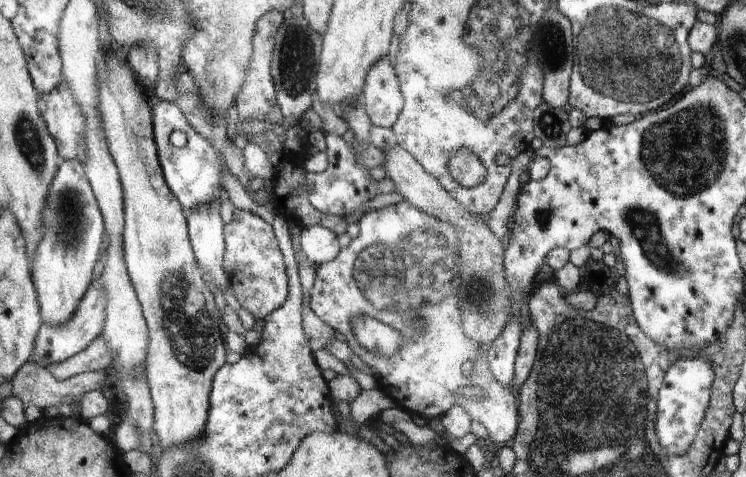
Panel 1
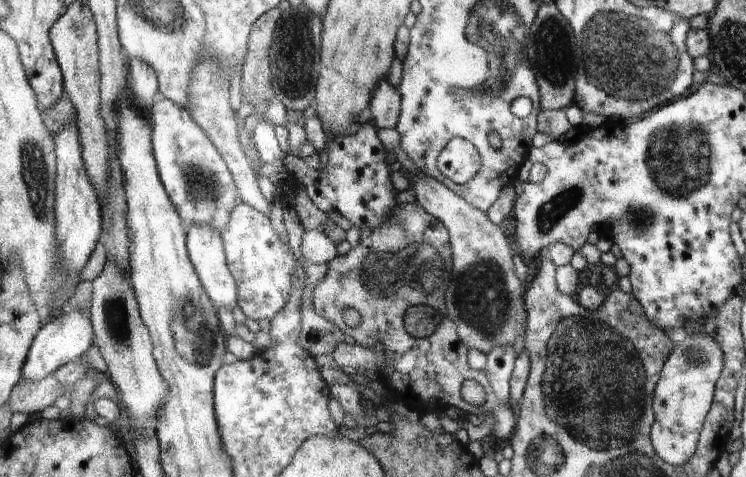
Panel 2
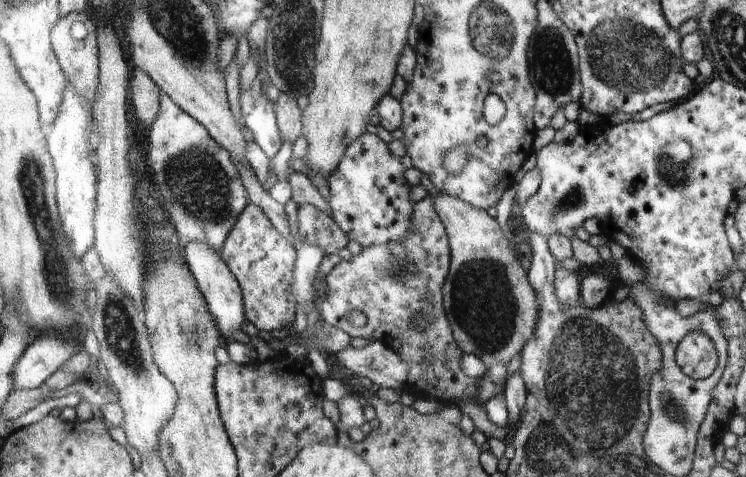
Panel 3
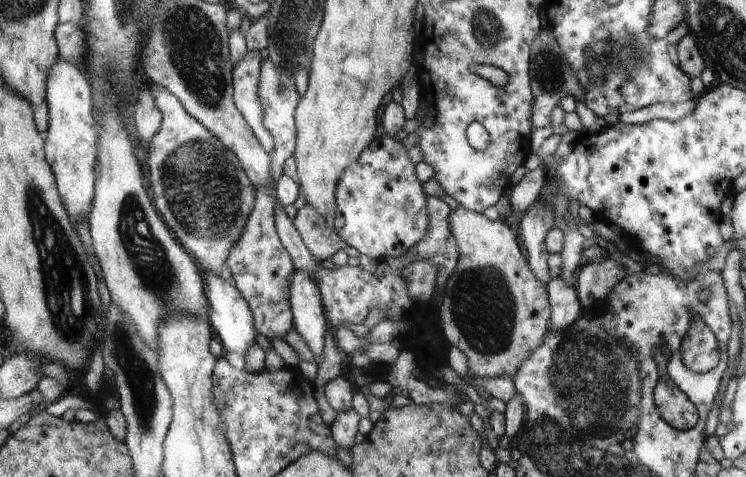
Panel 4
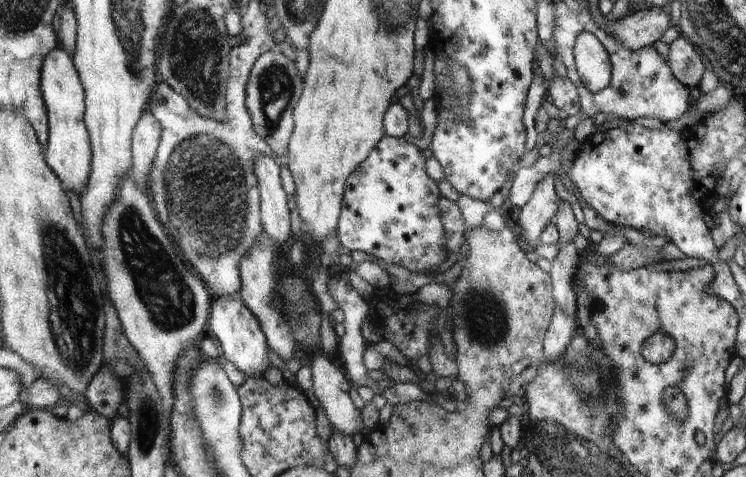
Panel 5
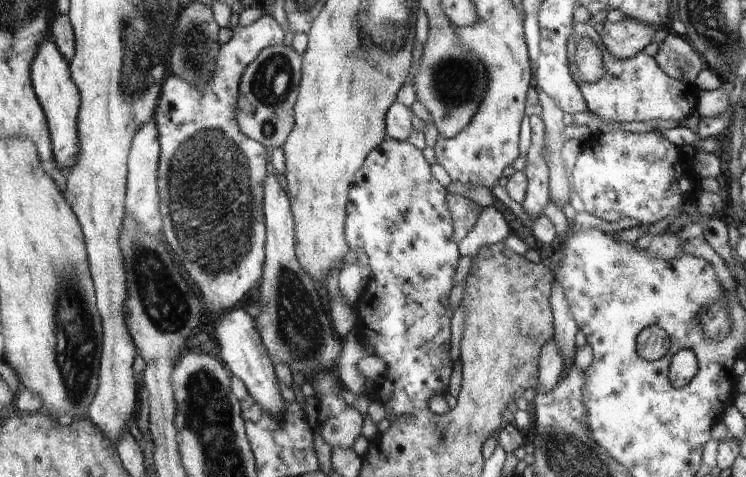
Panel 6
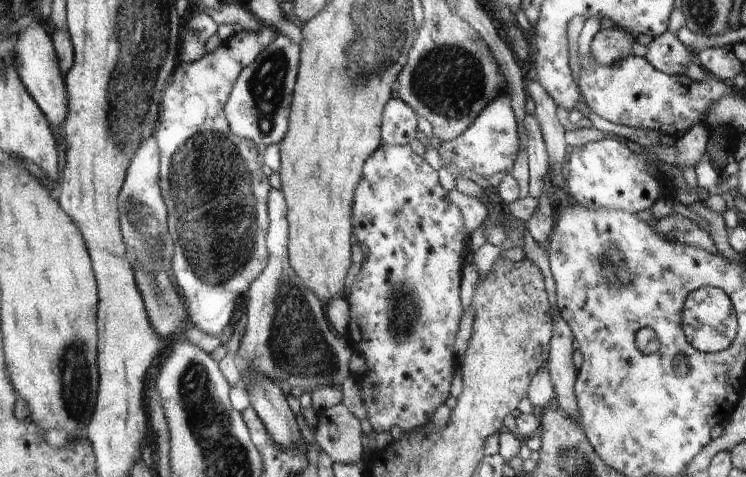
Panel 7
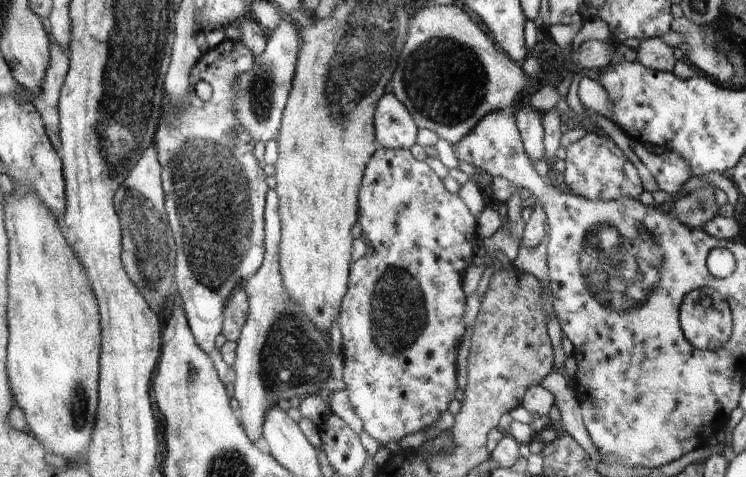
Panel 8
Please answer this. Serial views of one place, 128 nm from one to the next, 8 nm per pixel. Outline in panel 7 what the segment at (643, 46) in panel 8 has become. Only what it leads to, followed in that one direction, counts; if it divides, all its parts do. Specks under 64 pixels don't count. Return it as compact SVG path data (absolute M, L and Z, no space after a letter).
M665 32L653 38L647 47L645 58L655 69L667 73L668 76L685 74L684 64L690 50L686 50L686 46L678 42L676 34Z

